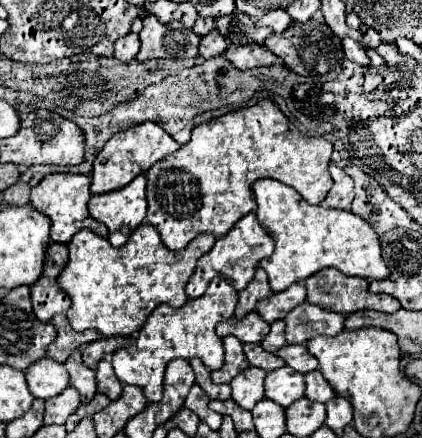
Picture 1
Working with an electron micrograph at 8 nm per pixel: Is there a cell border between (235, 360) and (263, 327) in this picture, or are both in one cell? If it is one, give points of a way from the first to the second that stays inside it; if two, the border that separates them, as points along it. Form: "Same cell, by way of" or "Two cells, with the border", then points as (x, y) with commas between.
Two cells, with the border (222, 339), (224, 339), (226, 336), (232, 335), (236, 336), (236, 338), (238, 338), (238, 340), (240, 340), (240, 342), (243, 343)

